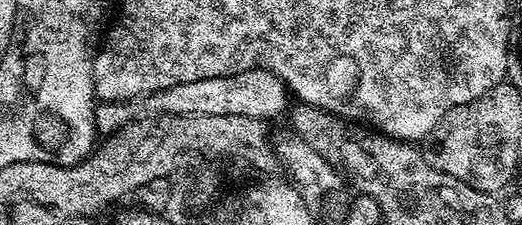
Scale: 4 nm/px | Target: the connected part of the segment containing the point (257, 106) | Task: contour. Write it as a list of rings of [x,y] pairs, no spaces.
[[[257,67],[228,77],[208,77],[204,81],[190,81],[184,85],[176,85],[172,89],[149,96],[148,103],[155,107],[155,112],[167,115],[235,115],[236,117],[252,117],[269,121],[269,119],[276,118],[277,115],[282,117],[287,114],[286,95],[288,96],[288,88],[280,77],[276,77],[271,71]]]

